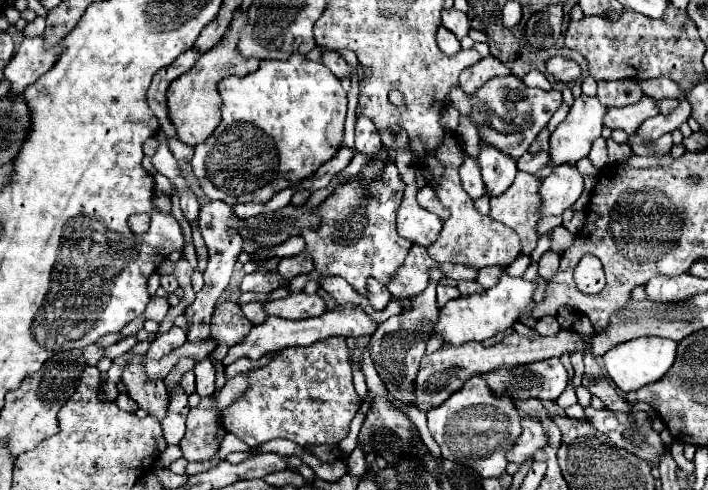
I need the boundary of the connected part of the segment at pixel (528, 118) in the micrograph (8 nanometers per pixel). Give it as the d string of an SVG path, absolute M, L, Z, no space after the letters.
M497 76L475 92L475 106L471 118L477 124L481 140L485 144L497 146L509 156L519 158L527 152L537 134L547 126L551 116L559 110L561 102L561 92L557 90L545 92L541 88L525 86L517 76Z

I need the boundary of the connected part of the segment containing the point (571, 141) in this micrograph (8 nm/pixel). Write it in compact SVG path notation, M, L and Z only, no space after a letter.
M581 96L575 98L567 118L557 126L551 134L551 166L559 166L565 162L577 162L585 158L591 150L595 138L601 136L603 118L607 106L599 102L597 96Z

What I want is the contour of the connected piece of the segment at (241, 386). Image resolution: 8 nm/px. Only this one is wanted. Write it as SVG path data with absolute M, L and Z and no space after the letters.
M237 374L235 378L227 380L227 384L211 396L201 398L197 408L189 410L189 428L179 444L183 456L193 460L209 460L219 444L217 444L217 416L233 404L233 400L241 398L247 390L247 374Z

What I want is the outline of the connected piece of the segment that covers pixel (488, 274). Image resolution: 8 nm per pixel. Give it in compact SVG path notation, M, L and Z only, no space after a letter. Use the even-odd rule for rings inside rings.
M489 266L489 268L485 268L485 270L479 270L477 282L479 282L483 288L491 288L491 286L497 282L497 278L499 278L501 272L503 272L503 270L501 270L499 266ZM495 272L497 272L497 276L495 276Z

